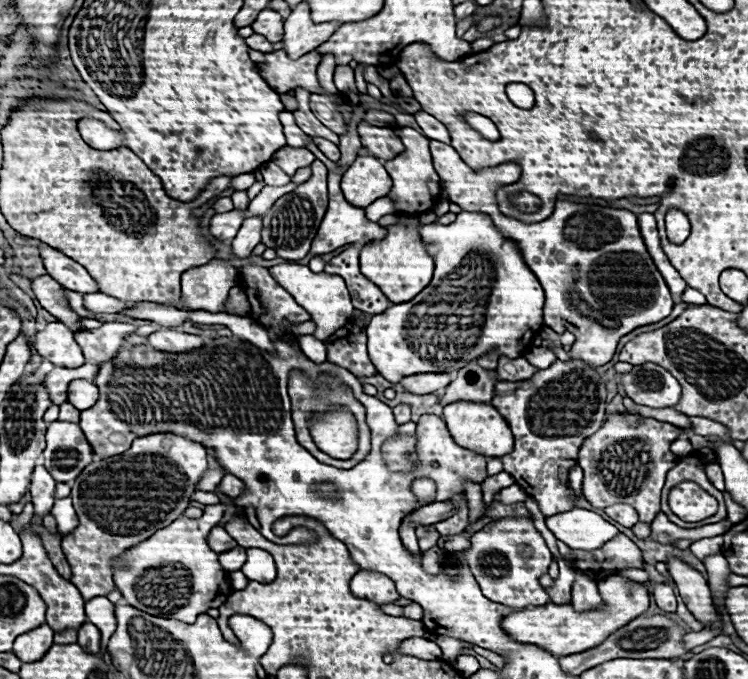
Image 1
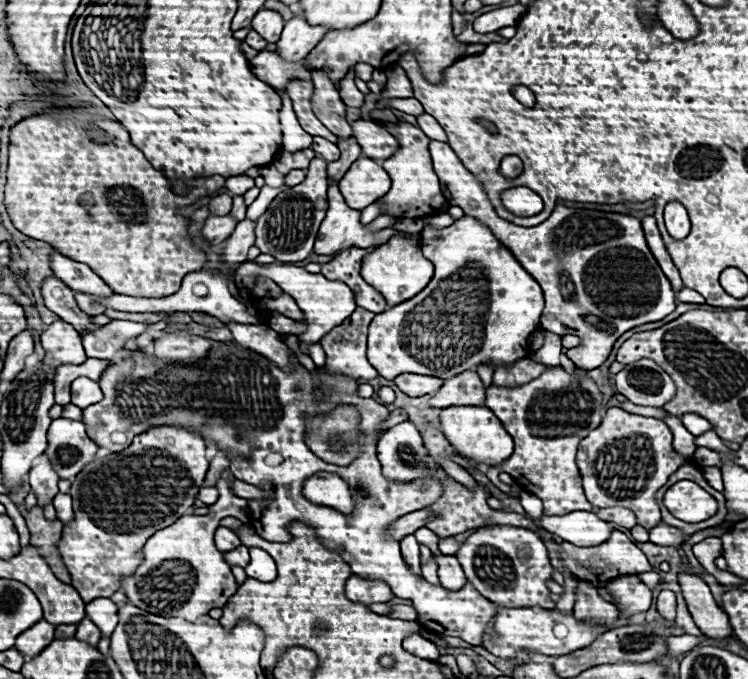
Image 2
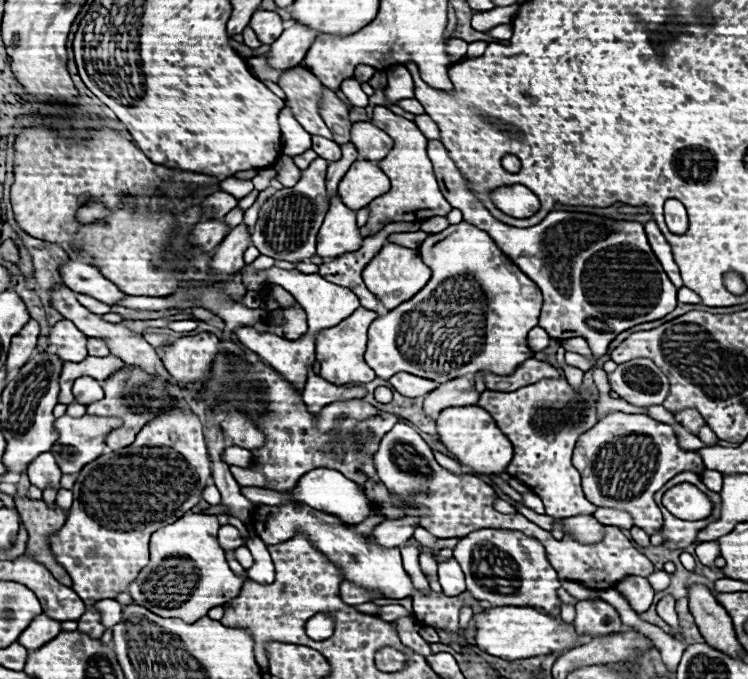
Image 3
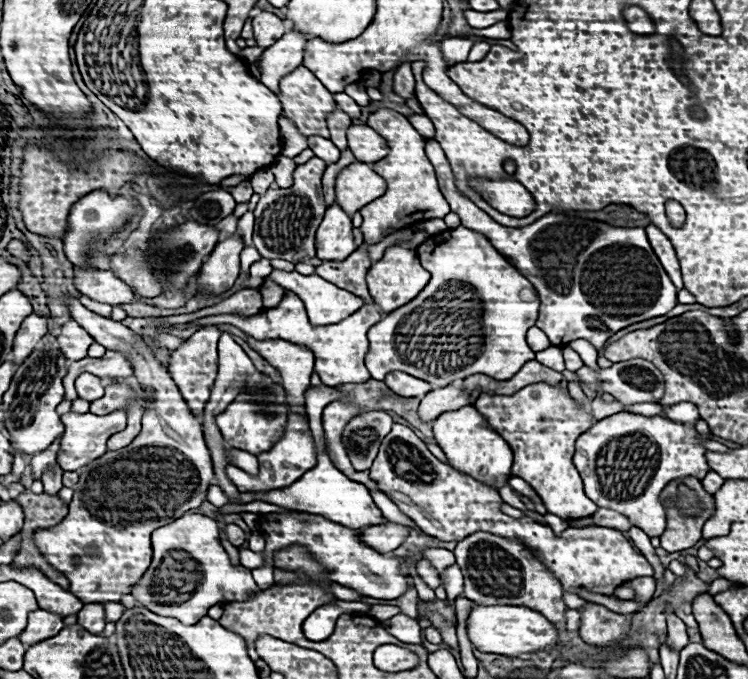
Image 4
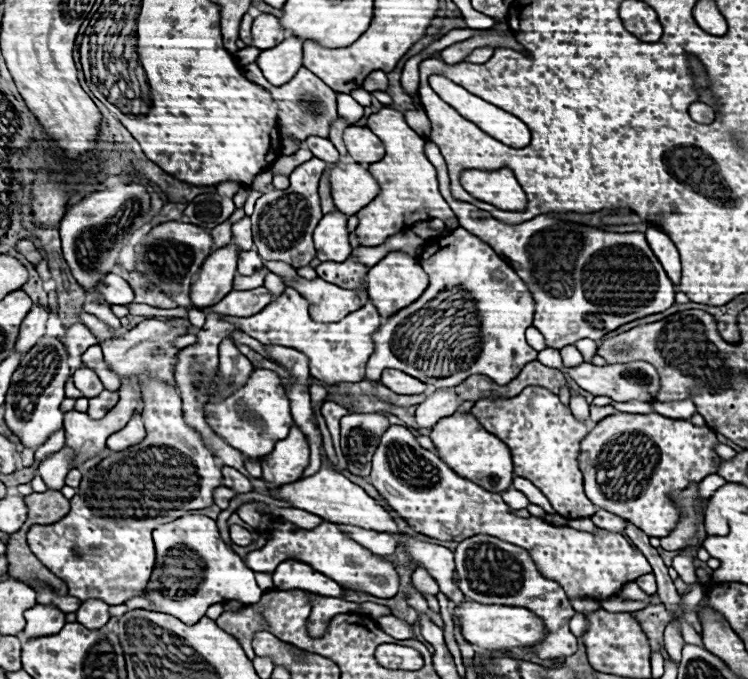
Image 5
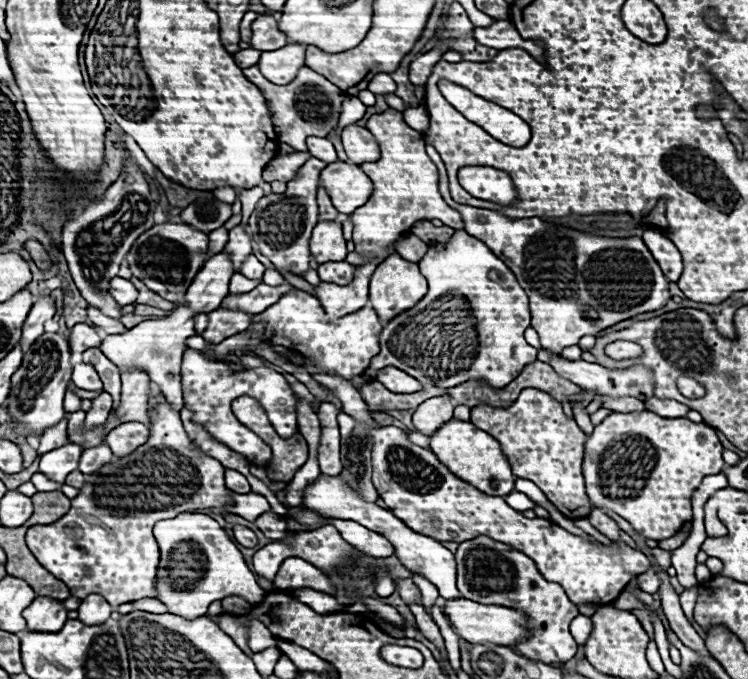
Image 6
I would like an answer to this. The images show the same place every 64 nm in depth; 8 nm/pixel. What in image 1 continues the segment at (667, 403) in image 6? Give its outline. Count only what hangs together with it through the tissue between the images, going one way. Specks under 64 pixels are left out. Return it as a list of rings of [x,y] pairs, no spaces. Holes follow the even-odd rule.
[[[698,416],[690,418],[690,422],[692,422],[692,430],[694,430],[696,434],[700,434],[700,436],[714,436],[714,438],[718,438],[722,444],[732,444],[732,438],[730,438],[730,434],[728,434],[728,428],[724,428],[722,424],[712,422],[712,420],[708,420],[708,418],[698,418]]]

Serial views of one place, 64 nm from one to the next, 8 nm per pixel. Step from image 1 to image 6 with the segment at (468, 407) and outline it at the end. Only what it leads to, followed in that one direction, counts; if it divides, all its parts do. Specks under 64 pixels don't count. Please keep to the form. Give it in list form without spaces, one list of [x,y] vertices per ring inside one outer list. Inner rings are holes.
[[[448,420],[444,422],[432,436],[430,436],[430,450],[436,452],[438,460],[448,466],[448,470],[462,480],[468,480],[468,484],[480,488],[488,496],[506,496],[514,488],[514,476],[510,472],[510,464],[506,456],[502,454],[500,442],[490,436],[488,432],[476,428],[472,422],[462,420]]]

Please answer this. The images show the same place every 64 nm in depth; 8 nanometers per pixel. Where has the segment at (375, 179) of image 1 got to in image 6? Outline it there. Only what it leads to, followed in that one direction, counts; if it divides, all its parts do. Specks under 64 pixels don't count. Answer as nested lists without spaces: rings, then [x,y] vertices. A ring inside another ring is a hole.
[[[332,162],[320,174],[320,186],[326,188],[338,212],[350,214],[364,206],[372,196],[372,180],[358,164]]]

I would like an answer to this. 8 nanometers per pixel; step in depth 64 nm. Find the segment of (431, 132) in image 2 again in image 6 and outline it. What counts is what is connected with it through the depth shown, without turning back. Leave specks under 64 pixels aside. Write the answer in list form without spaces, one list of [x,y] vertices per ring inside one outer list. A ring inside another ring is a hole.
[[[424,106],[404,110],[404,120],[412,130],[416,130],[420,134],[424,134],[428,130],[428,112]]]

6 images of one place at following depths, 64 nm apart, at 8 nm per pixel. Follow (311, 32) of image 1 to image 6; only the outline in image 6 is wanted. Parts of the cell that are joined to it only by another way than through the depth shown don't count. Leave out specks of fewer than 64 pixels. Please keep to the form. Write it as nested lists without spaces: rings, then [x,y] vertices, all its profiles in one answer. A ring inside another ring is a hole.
[[[286,44],[278,50],[262,52],[258,68],[272,84],[290,84],[296,78],[296,72],[304,66],[304,52],[306,48],[302,44]]]

